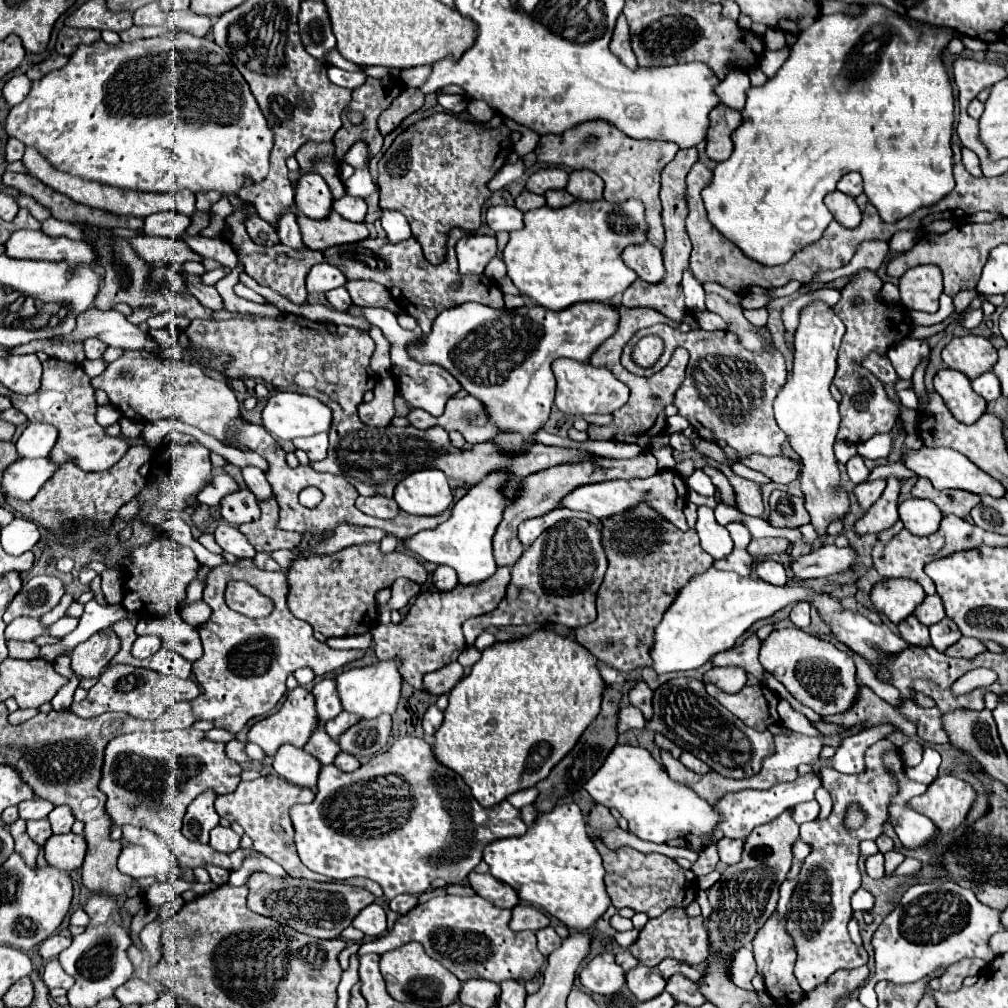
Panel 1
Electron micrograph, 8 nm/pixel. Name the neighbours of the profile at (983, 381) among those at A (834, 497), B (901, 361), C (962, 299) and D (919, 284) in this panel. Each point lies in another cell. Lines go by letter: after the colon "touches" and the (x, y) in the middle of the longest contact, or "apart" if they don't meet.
A: apart
B: apart
C: apart
D: apart

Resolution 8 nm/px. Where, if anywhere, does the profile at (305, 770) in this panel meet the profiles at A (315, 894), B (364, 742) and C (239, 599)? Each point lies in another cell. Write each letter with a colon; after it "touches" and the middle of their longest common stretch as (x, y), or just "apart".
A: apart
B: apart
C: apart

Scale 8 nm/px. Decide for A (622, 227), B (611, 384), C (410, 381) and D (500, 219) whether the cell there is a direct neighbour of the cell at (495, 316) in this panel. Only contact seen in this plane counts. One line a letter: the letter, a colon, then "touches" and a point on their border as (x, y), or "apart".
A: touches (568, 306)
B: touches (554, 374)
C: touches (433, 363)
D: apart

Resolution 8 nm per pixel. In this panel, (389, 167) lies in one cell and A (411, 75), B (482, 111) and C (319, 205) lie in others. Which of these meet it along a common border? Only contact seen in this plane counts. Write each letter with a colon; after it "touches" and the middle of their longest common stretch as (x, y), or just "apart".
A: apart
B: touches (477, 121)
C: apart

